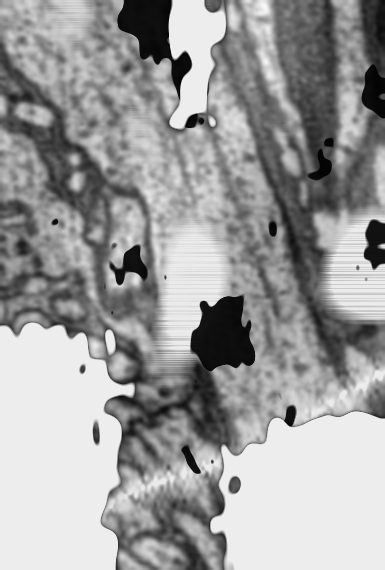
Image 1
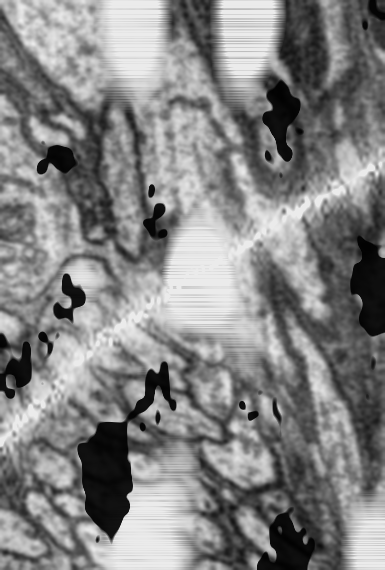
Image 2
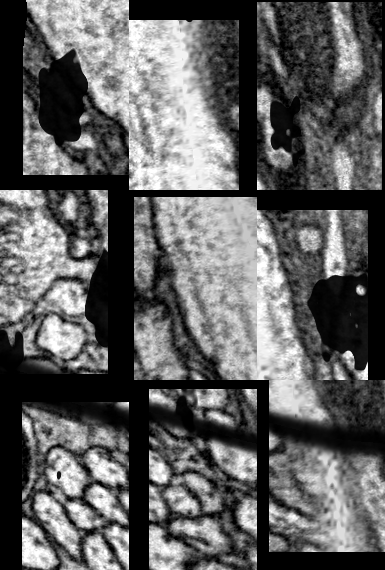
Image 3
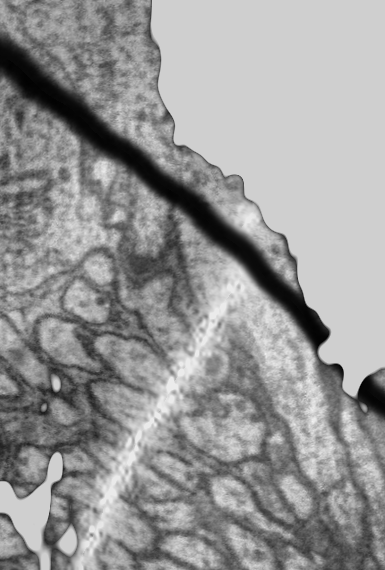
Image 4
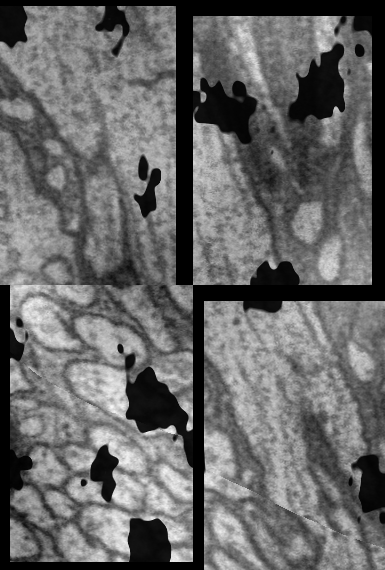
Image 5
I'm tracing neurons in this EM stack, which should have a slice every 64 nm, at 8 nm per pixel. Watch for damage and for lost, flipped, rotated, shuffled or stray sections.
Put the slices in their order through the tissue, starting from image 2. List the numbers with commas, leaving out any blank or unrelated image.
2, 3, 4, 5, 1

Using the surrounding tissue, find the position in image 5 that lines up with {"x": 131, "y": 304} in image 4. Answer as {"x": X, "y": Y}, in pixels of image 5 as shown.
{"x": 120, "y": 290}

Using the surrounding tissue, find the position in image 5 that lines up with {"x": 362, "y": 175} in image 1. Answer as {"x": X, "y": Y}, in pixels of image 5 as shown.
{"x": 342, "y": 179}

